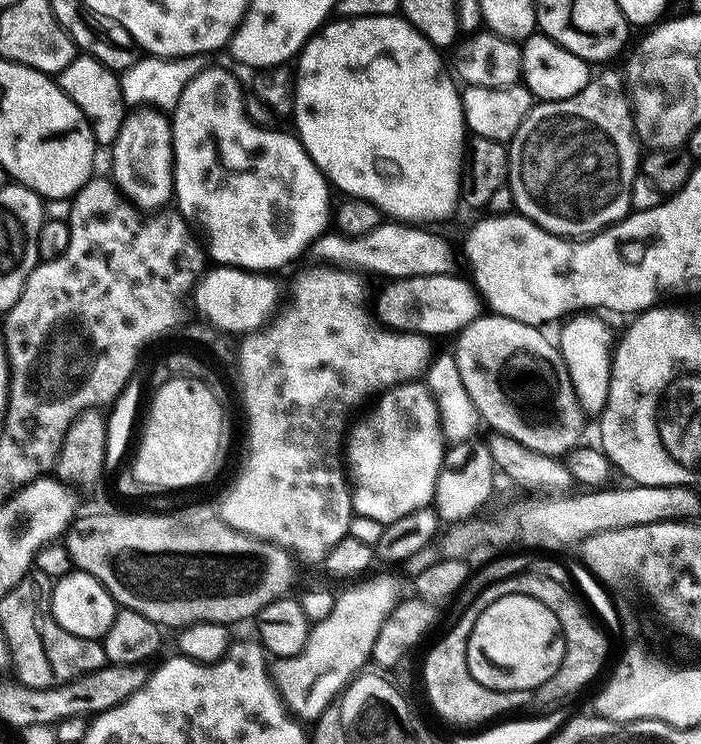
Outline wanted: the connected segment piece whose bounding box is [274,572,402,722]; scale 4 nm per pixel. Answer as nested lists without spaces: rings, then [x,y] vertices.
[[[380,572],[366,579],[361,579],[356,582],[361,584],[337,595],[334,610],[330,610],[326,618],[312,624],[303,650],[296,656],[285,656],[275,661],[274,679],[277,687],[289,709],[303,721],[312,722],[319,718],[344,691],[353,676],[371,661],[374,638],[378,638],[382,622],[386,622],[388,615],[402,599],[398,577]]]

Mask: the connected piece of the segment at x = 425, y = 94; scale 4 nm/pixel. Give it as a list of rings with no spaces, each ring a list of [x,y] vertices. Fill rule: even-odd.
[[[397,14],[394,16],[354,16],[351,18],[336,18],[331,22],[325,23],[324,27],[319,32],[312,35],[307,42],[304,43],[303,48],[300,49],[298,59],[295,61],[294,67],[294,121],[296,120],[296,128],[294,127],[295,135],[298,137],[301,144],[304,145],[306,155],[318,166],[318,170],[323,174],[324,179],[328,181],[333,189],[336,188],[348,198],[355,198],[358,200],[369,200],[372,204],[380,207],[383,211],[390,211],[391,219],[396,222],[428,222],[424,220],[436,220],[442,216],[448,215],[452,207],[458,204],[460,200],[460,164],[464,161],[464,149],[466,144],[466,125],[464,123],[464,111],[462,110],[462,102],[460,101],[462,92],[458,87],[456,89],[457,81],[444,73],[444,64],[440,61],[441,53],[429,43],[428,39],[416,29],[413,24],[409,24],[404,19],[403,15]]]

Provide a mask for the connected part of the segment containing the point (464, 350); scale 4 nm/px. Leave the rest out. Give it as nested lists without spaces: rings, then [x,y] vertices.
[[[481,314],[477,316],[474,322],[470,322],[464,328],[460,329],[455,337],[456,350],[454,349],[454,357],[457,362],[458,370],[461,374],[462,385],[465,387],[469,398],[473,400],[474,406],[477,408],[477,413],[480,415],[481,421],[486,425],[489,424],[493,429],[493,433],[501,436],[509,436],[514,442],[518,442],[522,446],[529,448],[534,452],[540,452],[543,456],[552,456],[555,458],[567,457],[573,449],[581,447],[584,436],[584,419],[586,413],[581,408],[574,386],[570,382],[570,374],[564,365],[564,359],[560,357],[560,349],[555,343],[552,344],[543,336],[541,329],[535,324],[523,324],[514,318],[506,318],[505,316],[497,316],[495,314]]]

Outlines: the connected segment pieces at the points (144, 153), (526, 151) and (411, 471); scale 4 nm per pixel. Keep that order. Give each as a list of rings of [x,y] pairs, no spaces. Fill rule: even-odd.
[[[156,116],[142,120],[125,119],[116,143],[111,145],[110,152],[112,152],[112,173],[110,173],[112,183],[122,184],[136,198],[135,207],[141,213],[155,213],[167,205],[164,204],[167,200],[169,203],[173,199],[172,126],[165,117],[164,119]],[[140,180],[144,180],[146,186],[140,186]]]
[[[608,68],[605,72],[597,71],[593,79],[588,81],[588,85],[582,90],[578,90],[578,94],[574,94],[565,100],[545,100],[543,102],[533,103],[532,109],[528,117],[524,119],[523,126],[520,127],[519,135],[522,139],[520,144],[520,184],[549,212],[552,216],[557,216],[555,227],[561,233],[571,233],[571,228],[577,228],[580,234],[595,234],[601,232],[602,229],[610,227],[612,224],[618,223],[633,211],[631,202],[632,183],[634,182],[638,169],[642,164],[641,141],[638,139],[636,131],[636,118],[634,115],[634,107],[630,99],[629,89],[624,89],[624,76],[614,69]]]
[[[426,383],[395,384],[376,402],[357,424],[355,421],[347,429],[346,475],[350,481],[353,513],[374,518],[374,522],[385,525],[398,518],[406,518],[406,514],[419,508],[427,508],[433,503],[438,474],[444,465],[446,439],[440,425],[436,398]]]

